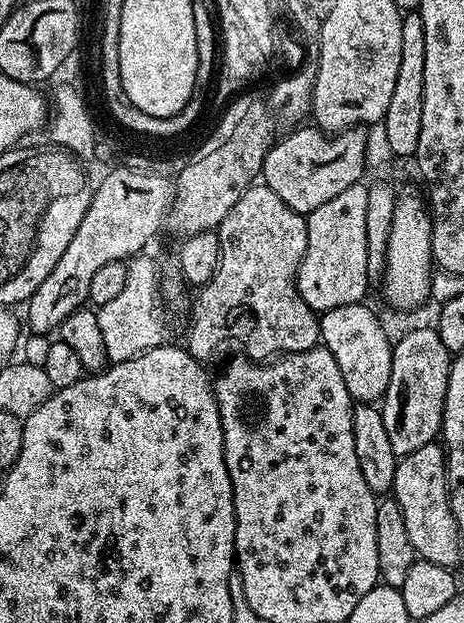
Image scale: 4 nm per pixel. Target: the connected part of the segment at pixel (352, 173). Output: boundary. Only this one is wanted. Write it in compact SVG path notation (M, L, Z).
M298 127L287 137L279 136L270 146L266 157L262 160L261 180L292 211L308 214L316 211L328 199L340 195L348 187L359 184L363 180L362 173L367 172L366 129L355 127L339 133L324 133L317 127Z

